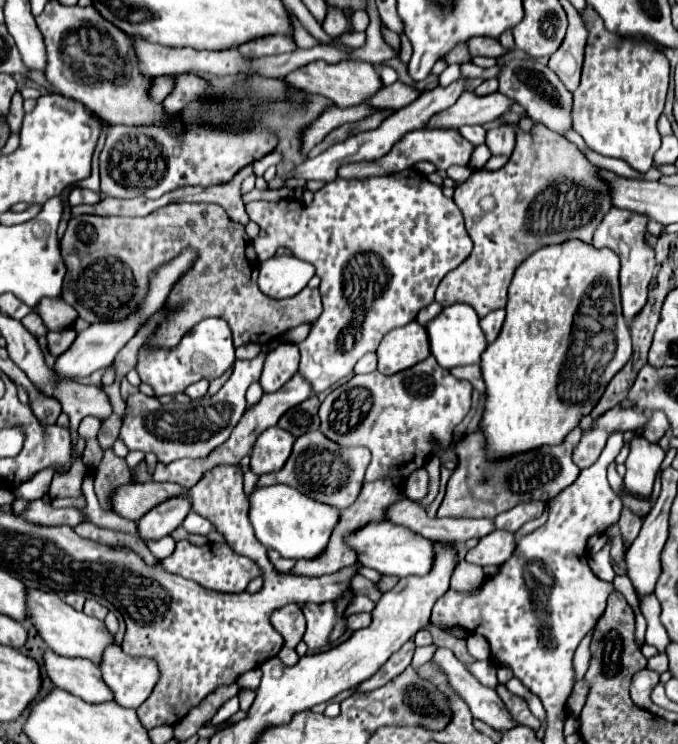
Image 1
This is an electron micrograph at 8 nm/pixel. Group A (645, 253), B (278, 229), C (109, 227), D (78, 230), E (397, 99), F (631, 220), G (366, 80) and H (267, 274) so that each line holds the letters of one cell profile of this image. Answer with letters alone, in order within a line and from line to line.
A F
B
C D
E
G
H

